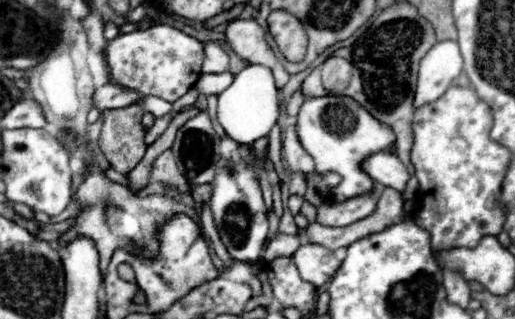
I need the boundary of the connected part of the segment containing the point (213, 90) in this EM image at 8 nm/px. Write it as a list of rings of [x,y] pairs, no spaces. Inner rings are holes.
[[[222,72],[222,74],[202,74],[196,82],[198,90],[204,94],[204,96],[210,96],[210,94],[220,94],[224,92],[230,84],[232,84],[234,76],[230,72]]]

